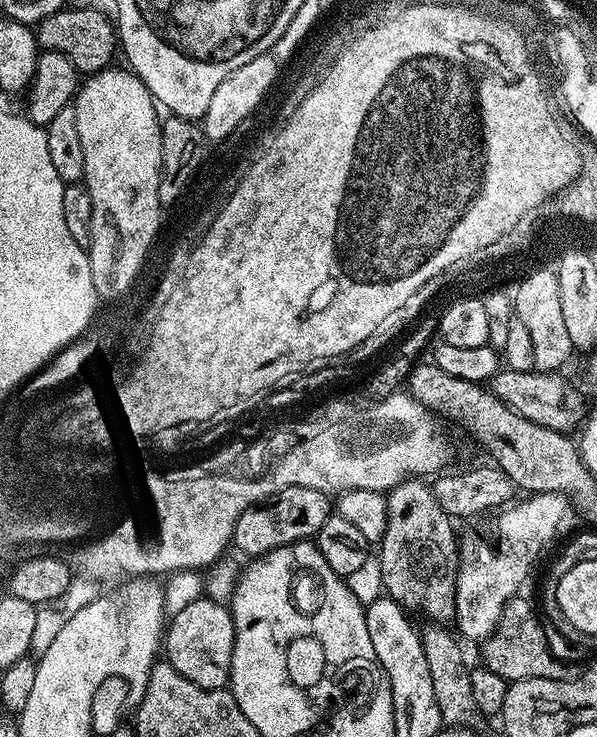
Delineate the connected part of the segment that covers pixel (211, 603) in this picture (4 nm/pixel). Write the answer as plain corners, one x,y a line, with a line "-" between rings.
211,598
189,600
182,608
176,610
167,625
166,635
162,641
162,652
167,663
172,664
174,670
178,670
178,674
203,688
229,687
233,650
232,613

